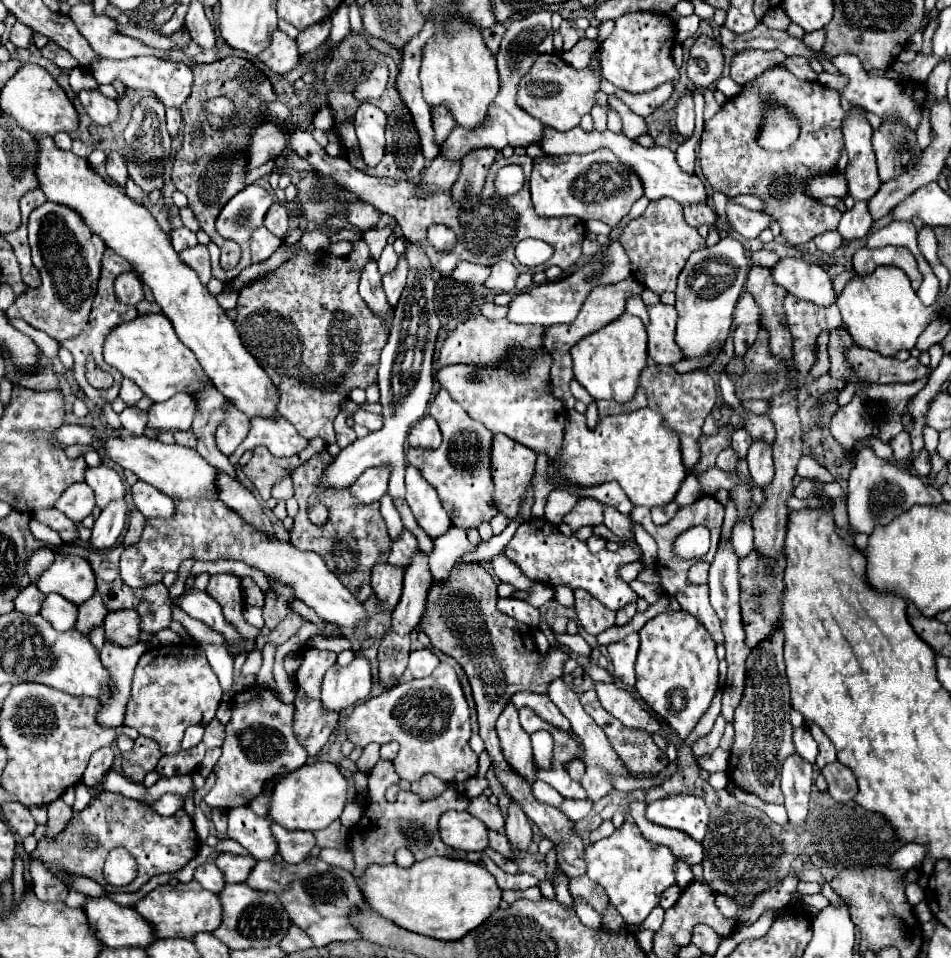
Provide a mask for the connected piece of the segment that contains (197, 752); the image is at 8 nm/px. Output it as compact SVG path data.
M198 744L194 750L184 750L184 752L178 752L174 756L162 756L156 770L162 774L162 776L180 776L180 774L192 774L198 764L202 762L204 758L204 744Z

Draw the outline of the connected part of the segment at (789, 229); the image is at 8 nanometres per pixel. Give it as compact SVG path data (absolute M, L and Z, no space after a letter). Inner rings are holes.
M774 66L766 70L762 76L758 76L754 82L742 88L742 92L736 98L730 98L722 110L712 118L704 122L704 134L700 140L700 170L708 184L726 194L728 198L734 198L738 194L752 194L758 196L762 202L766 202L766 212L774 216L774 220L782 228L782 236L790 246L802 246L816 238L818 234L830 232L838 228L838 222L842 218L842 212L838 208L830 208L820 204L818 200L810 198L804 194L804 180L808 176L822 176L828 174L828 170L838 162L840 148L844 146L842 140L842 120L844 120L844 110L840 106L840 92L830 90L818 82L806 82L798 80L796 76L788 74L788 70ZM768 102L778 102L780 106L786 106L792 110L792 114L800 120L802 132L800 138L796 140L794 146L790 146L786 152L768 152L758 146L756 136L758 136L758 126L764 116L764 108Z

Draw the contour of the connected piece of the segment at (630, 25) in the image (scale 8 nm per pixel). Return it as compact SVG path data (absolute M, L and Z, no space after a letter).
M632 12L616 20L616 28L602 44L602 76L626 92L648 92L662 82L678 82L678 68L672 60L676 26L666 14Z

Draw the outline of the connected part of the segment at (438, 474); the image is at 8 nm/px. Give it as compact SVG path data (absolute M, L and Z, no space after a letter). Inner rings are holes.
M440 390L430 404L430 416L438 422L442 432L442 444L436 450L408 448L408 464L416 466L424 478L436 488L444 510L454 526L478 528L482 522L490 522L500 508L494 504L490 448L494 434L476 420L472 420L458 402L450 398L446 390Z

